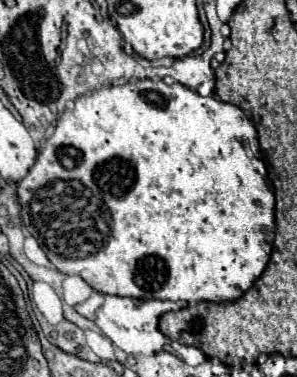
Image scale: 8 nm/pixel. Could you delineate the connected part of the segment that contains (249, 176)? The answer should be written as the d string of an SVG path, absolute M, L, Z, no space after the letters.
M142 79L124 85L110 85L92 95L78 97L56 123L54 133L44 141L34 167L18 183L20 215L32 237L46 251L50 263L64 275L82 277L94 291L104 295L124 295L138 299L170 301L236 301L264 271L274 247L274 191L268 185L264 155L258 145L258 133L244 111L232 103L214 97L202 97L186 85L166 85L162 79Z

